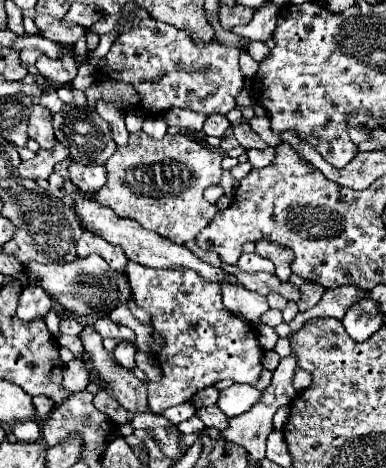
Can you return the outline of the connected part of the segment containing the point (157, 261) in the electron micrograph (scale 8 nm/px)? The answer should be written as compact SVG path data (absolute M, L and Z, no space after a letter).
M76 196L74 200L74 210L82 222L82 226L92 234L116 244L116 246L122 246L124 254L128 256L128 260L132 262L138 262L138 264L144 264L144 266L150 266L150 268L192 268L196 270L198 274L202 274L206 280L210 282L232 282L236 284L236 278L232 274L226 274L222 272L220 268L214 268L206 262L202 262L200 258L196 258L186 246L176 246L174 242L170 240L164 240L162 236L158 236L156 232L146 232L144 228L140 228L140 224L136 224L134 220L128 220L128 218L120 218L116 216L110 208L102 206L102 204L96 204L92 198L84 198L84 196Z

